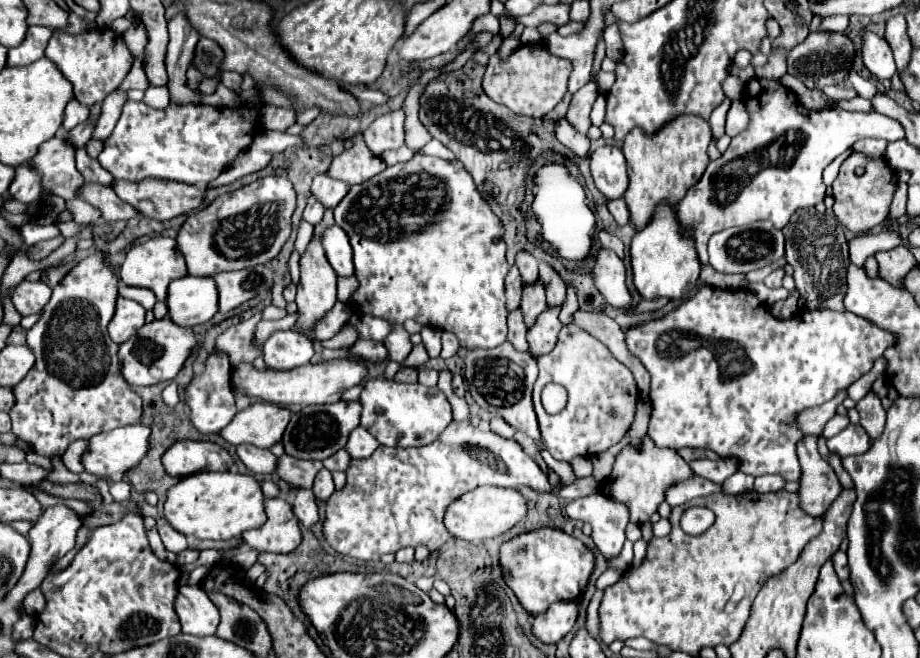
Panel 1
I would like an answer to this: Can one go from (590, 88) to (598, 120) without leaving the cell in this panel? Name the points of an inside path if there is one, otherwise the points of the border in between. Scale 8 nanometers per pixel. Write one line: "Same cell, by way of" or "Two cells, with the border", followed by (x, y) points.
Two cells, with the border (593, 126), (590, 119), (590, 113), (592, 111), (594, 102), (596, 101), (598, 95), (600, 94)

